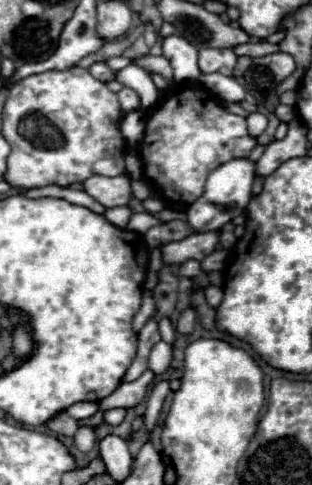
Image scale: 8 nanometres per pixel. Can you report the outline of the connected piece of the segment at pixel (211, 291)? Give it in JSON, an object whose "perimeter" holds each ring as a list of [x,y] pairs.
{"perimeter":[[[210,285],[205,289],[205,298],[209,305],[217,307],[223,299],[223,288]]]}

